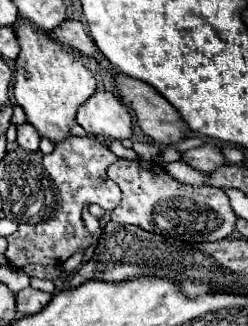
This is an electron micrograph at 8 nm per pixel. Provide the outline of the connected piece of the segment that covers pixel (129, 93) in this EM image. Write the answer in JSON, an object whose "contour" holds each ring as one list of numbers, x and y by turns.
{"contour":[[124,73,120,75,114,75,114,87,116,91,122,95,122,101,134,109,136,113,136,119,138,119,138,125,140,129,152,137,156,143,162,143,162,145,172,145,176,141,180,141,184,137,184,133,188,131,188,127,184,125,182,119,178,119,178,111,174,111,174,107,148,83,140,81,140,79,134,79,134,77,128,77]]}

